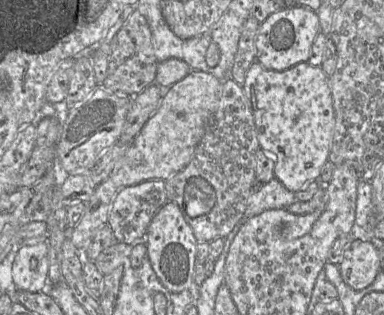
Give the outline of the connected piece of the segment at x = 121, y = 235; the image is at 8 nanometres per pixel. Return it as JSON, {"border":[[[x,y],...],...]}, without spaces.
{"border":[[[161,179],[122,188],[112,201],[107,222],[116,241],[131,246],[144,241],[154,215],[167,201]]]}

